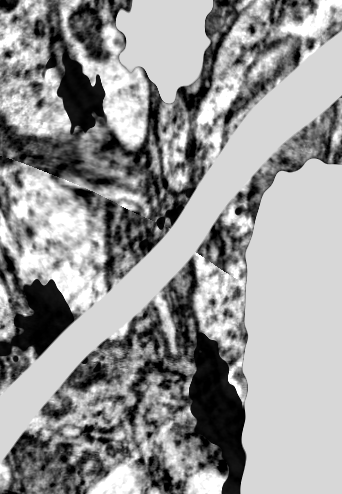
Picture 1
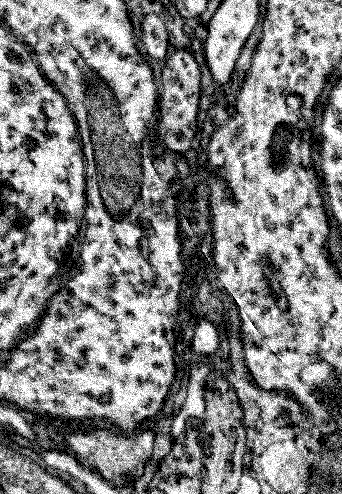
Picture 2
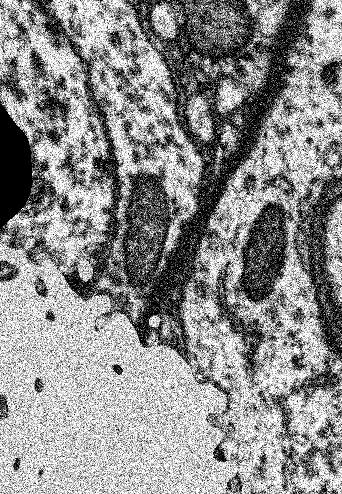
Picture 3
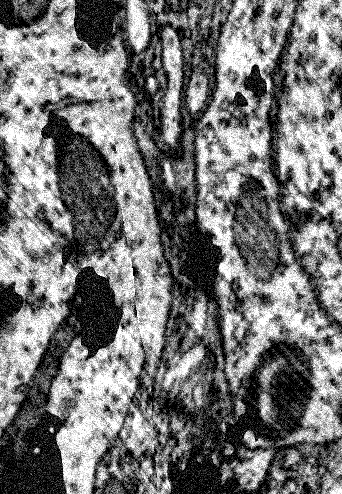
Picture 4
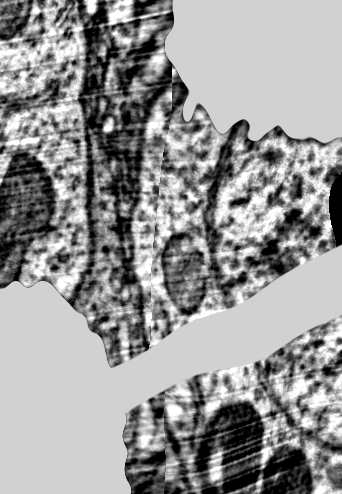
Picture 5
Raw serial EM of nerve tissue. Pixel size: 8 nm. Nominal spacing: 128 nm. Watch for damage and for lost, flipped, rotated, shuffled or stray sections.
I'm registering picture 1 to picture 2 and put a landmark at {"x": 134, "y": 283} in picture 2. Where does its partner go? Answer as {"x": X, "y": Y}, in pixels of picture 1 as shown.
{"x": 235, "y": 304}

